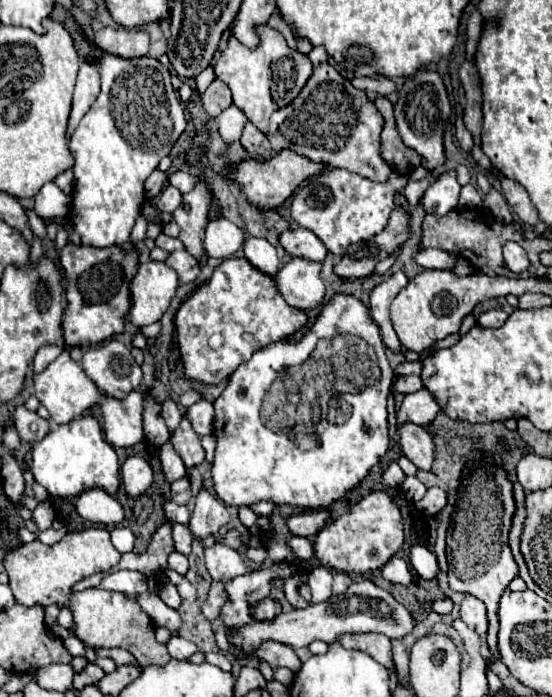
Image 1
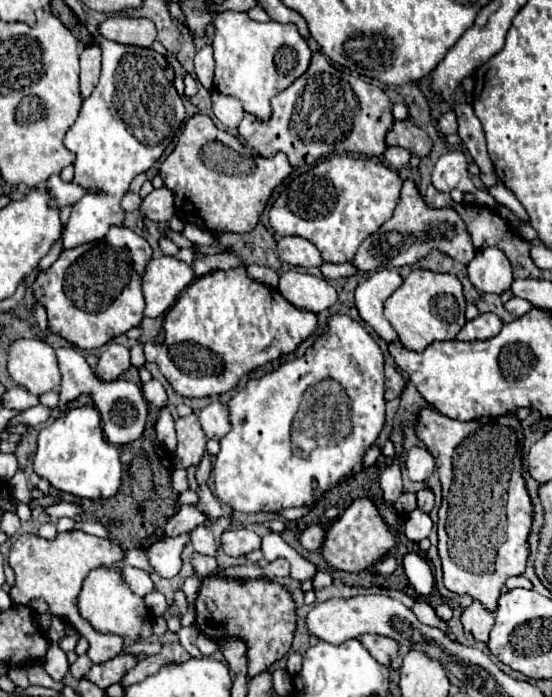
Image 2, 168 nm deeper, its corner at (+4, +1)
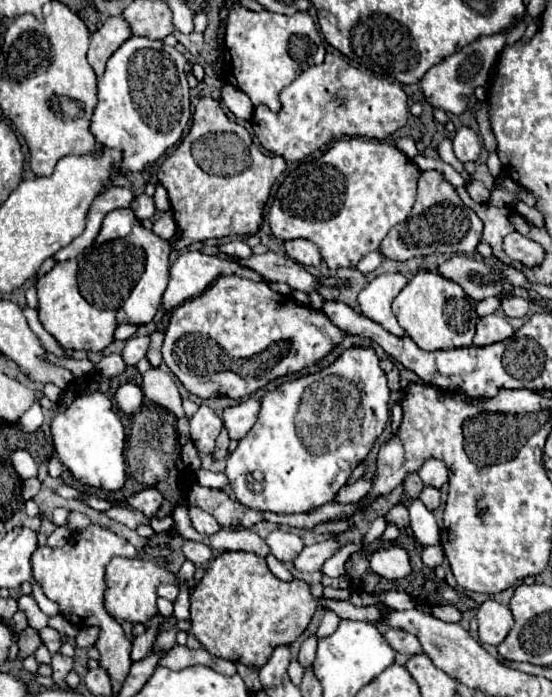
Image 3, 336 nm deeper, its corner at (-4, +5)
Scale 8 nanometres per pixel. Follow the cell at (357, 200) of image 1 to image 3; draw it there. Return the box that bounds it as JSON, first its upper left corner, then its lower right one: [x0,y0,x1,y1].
[269,137,421,269]

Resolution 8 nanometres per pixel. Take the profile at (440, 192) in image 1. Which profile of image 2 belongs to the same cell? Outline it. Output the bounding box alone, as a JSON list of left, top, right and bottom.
[433,149,497,208]

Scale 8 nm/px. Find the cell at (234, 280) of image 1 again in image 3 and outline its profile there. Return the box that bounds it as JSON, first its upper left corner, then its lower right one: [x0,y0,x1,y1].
[161,275,343,399]

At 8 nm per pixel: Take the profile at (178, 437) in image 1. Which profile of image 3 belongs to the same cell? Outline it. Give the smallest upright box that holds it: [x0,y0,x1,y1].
[189,405,223,453]

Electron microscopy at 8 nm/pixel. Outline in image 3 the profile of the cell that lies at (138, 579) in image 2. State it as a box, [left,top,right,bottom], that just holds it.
[157,583,179,601]

